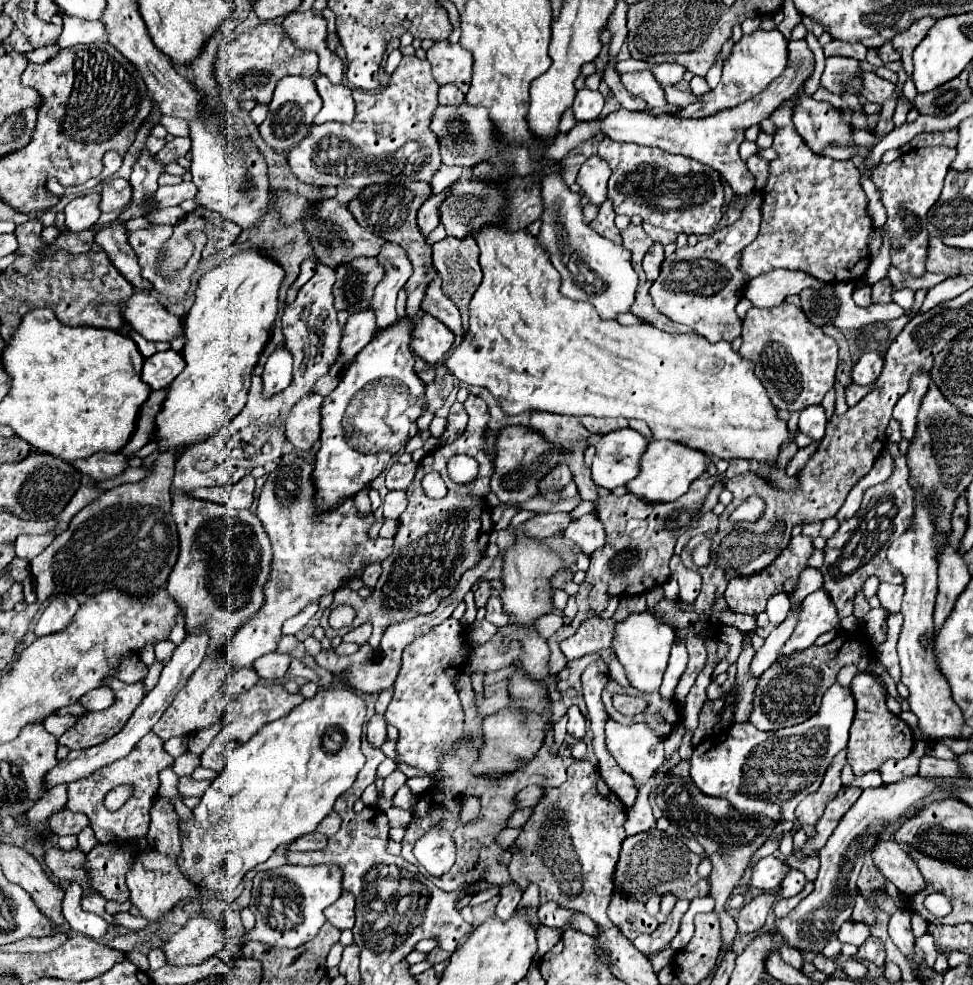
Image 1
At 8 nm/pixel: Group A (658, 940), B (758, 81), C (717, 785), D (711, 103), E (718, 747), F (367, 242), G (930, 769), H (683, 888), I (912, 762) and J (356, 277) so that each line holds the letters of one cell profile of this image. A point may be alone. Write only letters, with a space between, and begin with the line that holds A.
A
B D
C E
F
G
H
I
J

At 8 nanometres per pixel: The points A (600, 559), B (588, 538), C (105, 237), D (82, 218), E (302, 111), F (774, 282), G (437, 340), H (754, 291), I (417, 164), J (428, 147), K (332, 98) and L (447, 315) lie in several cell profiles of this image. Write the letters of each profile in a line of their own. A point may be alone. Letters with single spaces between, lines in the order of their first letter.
A
B
C
D
E
F H
G
I J
K
L

